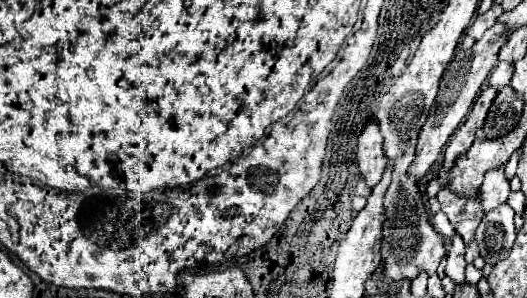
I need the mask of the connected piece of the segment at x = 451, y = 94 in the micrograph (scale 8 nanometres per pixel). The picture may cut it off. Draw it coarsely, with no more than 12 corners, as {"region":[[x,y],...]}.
{"region":[[494,25],[456,51],[420,129],[410,175],[422,179],[470,111],[506,43]]}

